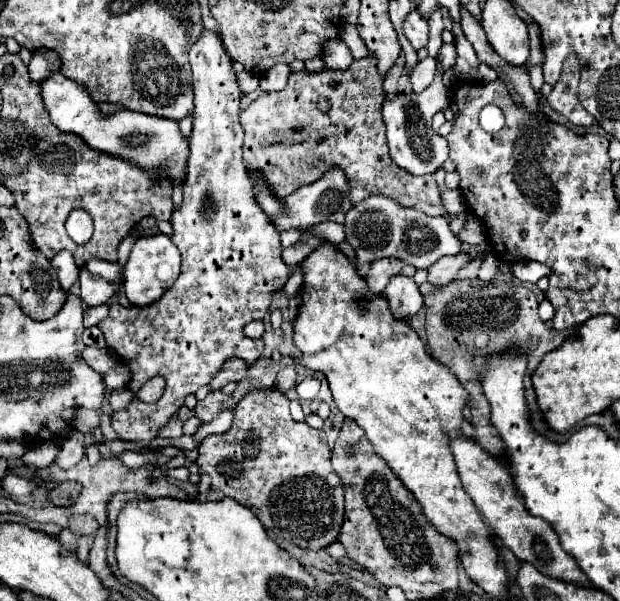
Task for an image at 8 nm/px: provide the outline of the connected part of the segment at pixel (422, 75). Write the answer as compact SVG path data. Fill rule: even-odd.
M426 57L422 61L418 61L418 65L412 69L410 73L410 83L412 83L412 91L420 93L424 91L432 79L434 79L434 73L436 73L436 61L432 57Z

